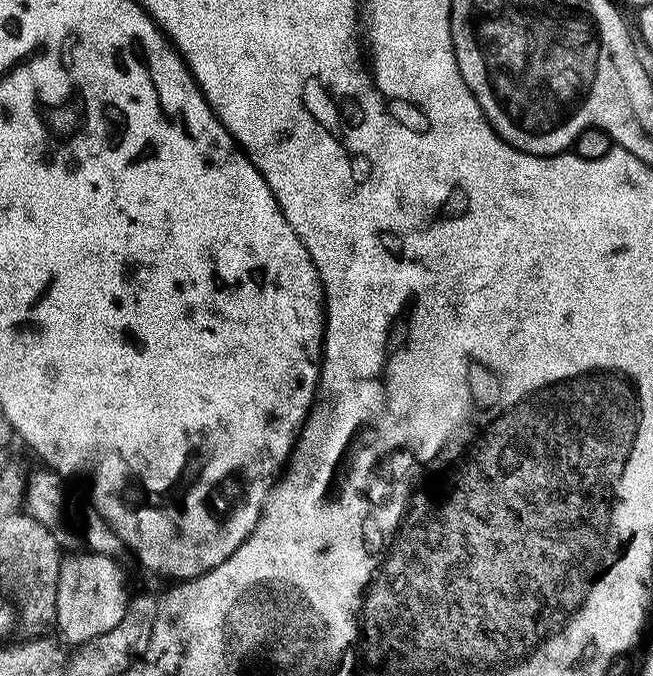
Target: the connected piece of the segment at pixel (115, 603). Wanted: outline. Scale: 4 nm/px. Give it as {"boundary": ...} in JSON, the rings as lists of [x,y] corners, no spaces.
{"boundary":[[[69,555],[65,559],[58,588],[56,621],[58,628],[64,631],[63,639],[72,646],[90,642],[90,638],[98,638],[102,634],[110,634],[110,630],[114,630],[114,626],[126,618],[130,603],[128,580],[120,569],[121,561],[110,556],[83,555]]]}

